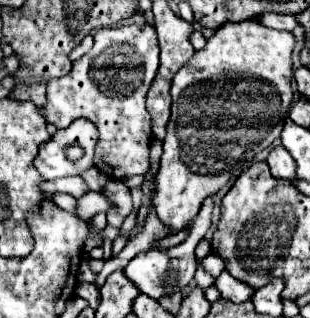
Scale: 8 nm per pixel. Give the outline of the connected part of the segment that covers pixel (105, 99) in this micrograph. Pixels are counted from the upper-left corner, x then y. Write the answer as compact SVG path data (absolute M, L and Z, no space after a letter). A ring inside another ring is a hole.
M130 24L120 28L98 28L92 50L76 60L66 76L46 82L44 118L56 128L66 128L80 116L88 118L100 132L94 166L114 180L144 176L150 170L152 140L146 94L156 70L158 38L152 26Z

